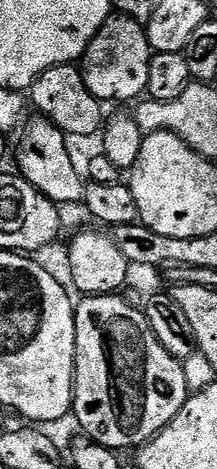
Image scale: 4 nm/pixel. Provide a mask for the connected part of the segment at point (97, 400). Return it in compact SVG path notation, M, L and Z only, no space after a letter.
M109 294L107 296L89 296L85 295L84 300L75 305L76 310L76 377L72 383L72 412L76 420L80 423L79 431L97 440L102 446L113 450L121 450L120 448L139 449L141 446L153 440L158 433L166 427L169 422L176 417L178 410L182 410L182 406L187 402L190 395L190 389L186 382L186 374L184 373L183 363L177 357L171 356L162 346L162 342L158 342L158 338L154 334L154 330L150 326L147 315L143 311L140 312L128 300L123 300L123 295Z

